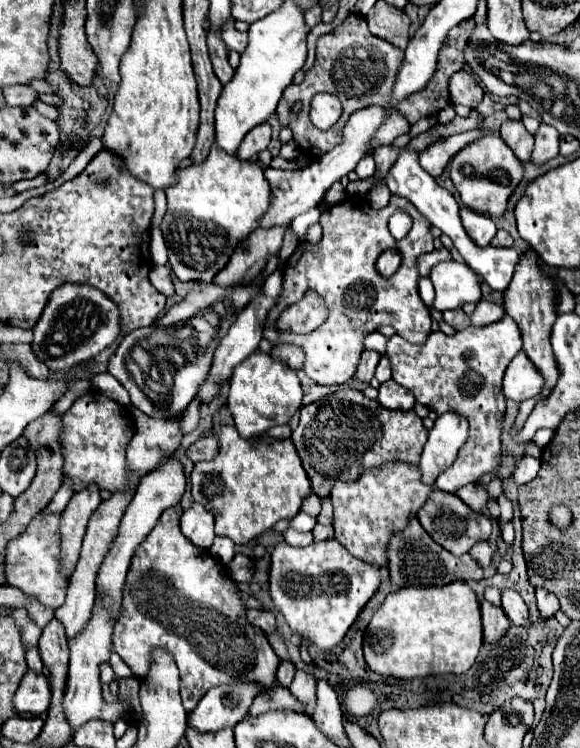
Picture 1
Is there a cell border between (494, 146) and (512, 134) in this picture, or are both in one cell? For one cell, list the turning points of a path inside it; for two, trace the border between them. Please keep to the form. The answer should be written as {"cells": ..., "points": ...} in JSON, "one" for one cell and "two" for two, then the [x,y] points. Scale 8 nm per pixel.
{"cells":"two","points":[[499,134],[504,140],[505,146],[510,147],[514,155],[523,164]]}

